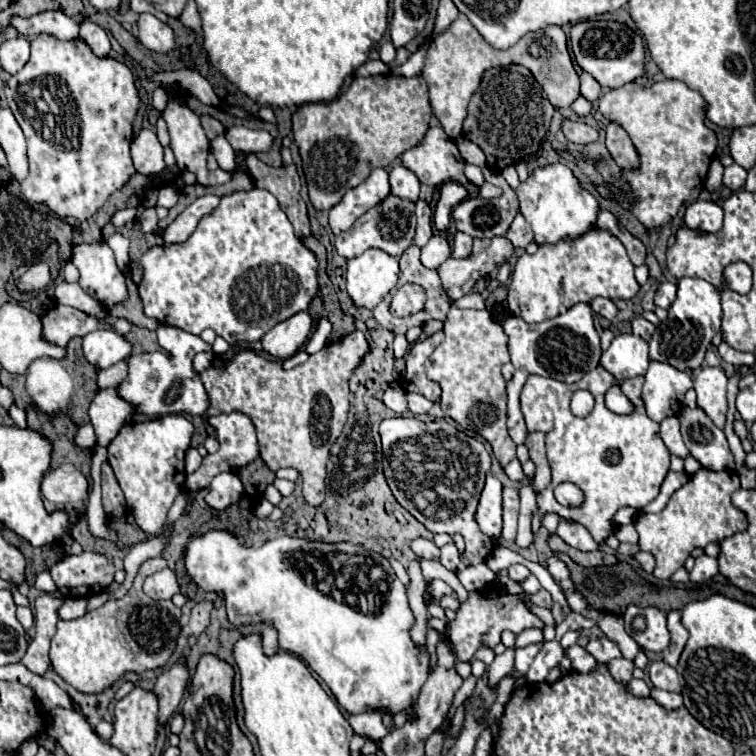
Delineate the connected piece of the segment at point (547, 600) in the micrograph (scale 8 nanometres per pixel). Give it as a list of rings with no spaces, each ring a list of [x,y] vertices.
[[[540,589],[534,595],[530,595],[530,593],[494,595],[490,591],[470,591],[468,599],[460,603],[460,607],[456,611],[456,619],[448,623],[448,637],[456,647],[456,657],[460,661],[470,661],[480,647],[496,647],[500,643],[500,633],[504,629],[510,629],[516,635],[526,627],[544,629],[544,621],[530,611],[532,605],[552,609],[550,593],[546,589]]]

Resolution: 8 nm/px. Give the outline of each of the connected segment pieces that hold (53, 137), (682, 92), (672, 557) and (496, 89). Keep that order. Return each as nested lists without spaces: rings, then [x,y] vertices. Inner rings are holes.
[[[42,33],[42,35],[36,35],[34,41],[30,41],[30,47],[32,47],[32,53],[30,53],[28,63],[18,73],[14,73],[6,81],[6,85],[4,85],[4,93],[8,97],[8,105],[10,105],[18,125],[22,127],[22,131],[26,135],[26,141],[28,141],[30,173],[20,183],[21,195],[27,202],[48,205],[58,217],[76,217],[78,221],[86,221],[104,205],[104,201],[107,201],[116,189],[120,189],[136,173],[132,159],[130,159],[130,139],[134,138],[132,124],[136,117],[136,111],[140,107],[140,95],[138,95],[136,85],[134,85],[134,75],[132,75],[132,71],[124,63],[120,63],[120,61],[116,61],[112,57],[96,57],[92,53],[92,49],[88,49],[88,45],[84,45],[84,41],[80,41],[80,39],[60,41],[60,39],[52,37],[50,33]],[[24,85],[36,85],[38,87],[38,95],[36,97],[24,95]]]
[[[664,79],[652,87],[628,83],[602,95],[598,109],[602,115],[608,115],[610,121],[622,125],[638,149],[640,167],[636,171],[622,171],[632,187],[630,197],[634,203],[620,203],[628,207],[646,229],[662,227],[684,203],[698,199],[718,145],[716,133],[706,127],[706,101],[700,93],[674,79]]]
[[[702,467],[670,497],[668,505],[660,513],[638,515],[634,521],[640,535],[638,545],[642,551],[650,551],[656,557],[654,577],[670,579],[672,573],[684,565],[692,549],[704,549],[712,541],[720,543],[724,537],[732,537],[732,533],[740,533],[740,529],[748,525],[748,521],[744,521],[744,513],[732,505],[732,493],[736,489],[740,489],[740,477],[736,471],[716,473]]]
[[[522,65],[498,67],[482,75],[480,87],[470,99],[468,117],[464,121],[464,137],[484,151],[492,171],[502,171],[504,167],[514,165],[520,159],[528,159],[540,151],[552,115],[554,107],[528,69]]]

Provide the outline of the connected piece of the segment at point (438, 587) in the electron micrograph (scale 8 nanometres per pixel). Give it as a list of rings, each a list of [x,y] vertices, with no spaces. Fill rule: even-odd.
[[[442,580],[431,581],[427,585],[427,588],[430,593],[432,593],[433,597],[437,600],[440,600],[444,596],[451,595],[452,593],[452,589],[450,588],[450,586],[448,586],[448,584],[446,584]]]

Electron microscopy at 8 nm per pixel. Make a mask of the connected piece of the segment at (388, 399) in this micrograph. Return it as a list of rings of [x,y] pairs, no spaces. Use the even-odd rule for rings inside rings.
[[[392,387],[384,391],[382,397],[384,405],[396,413],[406,413],[408,411],[408,401],[406,401],[406,391],[402,387]]]

